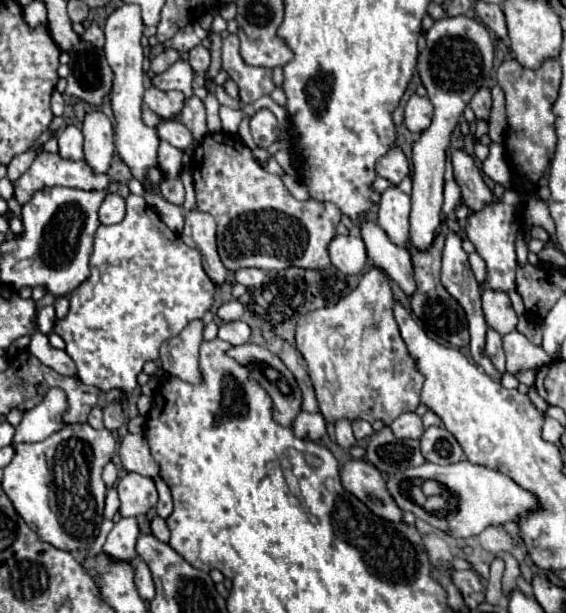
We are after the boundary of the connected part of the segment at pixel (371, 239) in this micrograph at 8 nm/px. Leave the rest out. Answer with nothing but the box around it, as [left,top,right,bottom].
[361,221,415,295]

